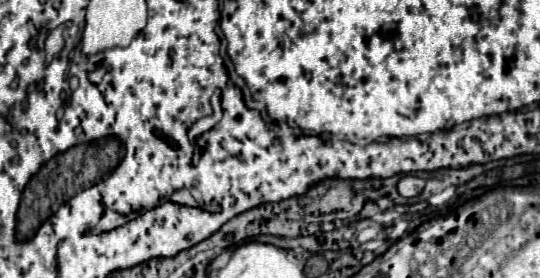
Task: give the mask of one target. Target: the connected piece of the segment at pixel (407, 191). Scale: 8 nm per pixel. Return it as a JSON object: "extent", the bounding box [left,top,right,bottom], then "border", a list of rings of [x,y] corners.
{"extent":[397,175,425,197],"border":[[[407,175],[407,177],[403,177],[401,181],[399,181],[399,185],[397,185],[397,189],[399,189],[399,195],[401,197],[417,197],[421,191],[423,191],[423,187],[425,187],[425,181],[423,179],[419,179],[419,177],[413,177],[413,175]]]}

